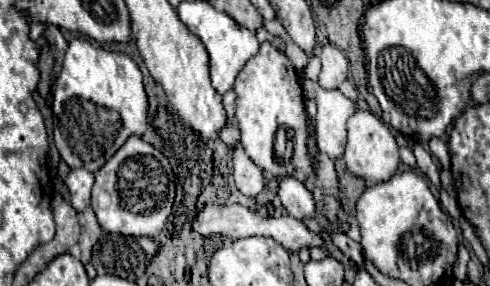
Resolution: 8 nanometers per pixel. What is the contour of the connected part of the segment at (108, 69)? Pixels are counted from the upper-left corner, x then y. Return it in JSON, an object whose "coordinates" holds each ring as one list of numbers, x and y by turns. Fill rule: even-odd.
{"coordinates":[[74,38,68,46,64,60,62,60,60,76,53,86,52,96,53,114,58,112,58,108,74,96,94,100,94,102,98,100,98,104,102,104,106,108,118,108,120,118,122,118,122,132,118,134,112,150,110,150,114,154,128,137,142,136,146,132,148,100,146,100,144,84,142,84,142,72,136,66,136,62,122,52,110,52,110,50,104,50,96,44,90,44,84,38],[134,80,138,80,138,84,134,84]]}

